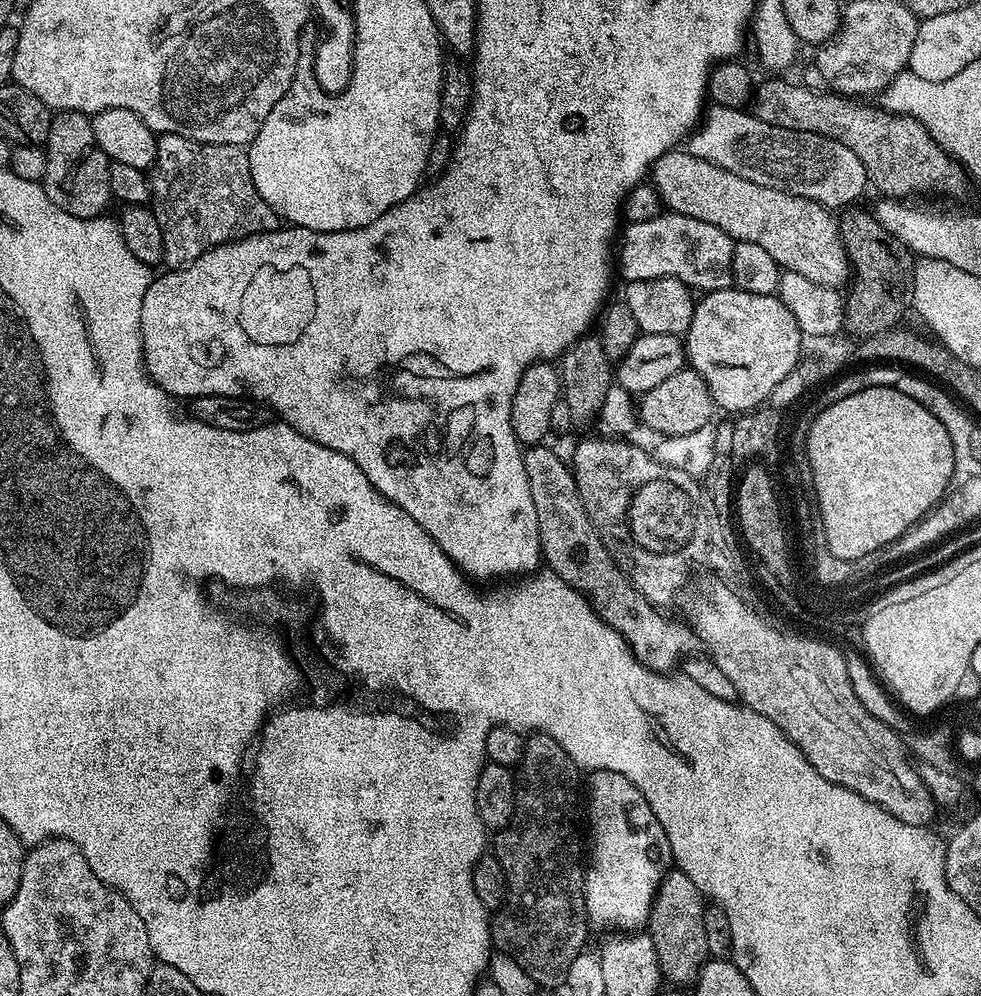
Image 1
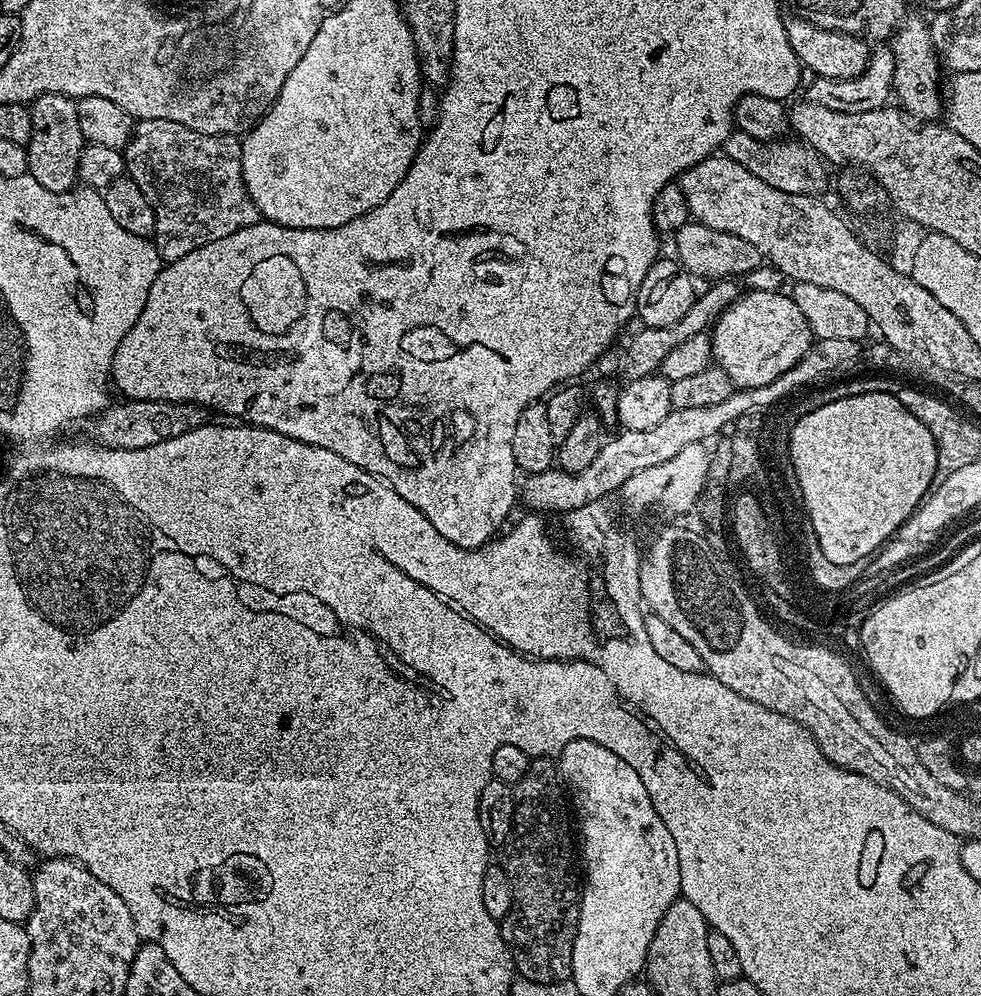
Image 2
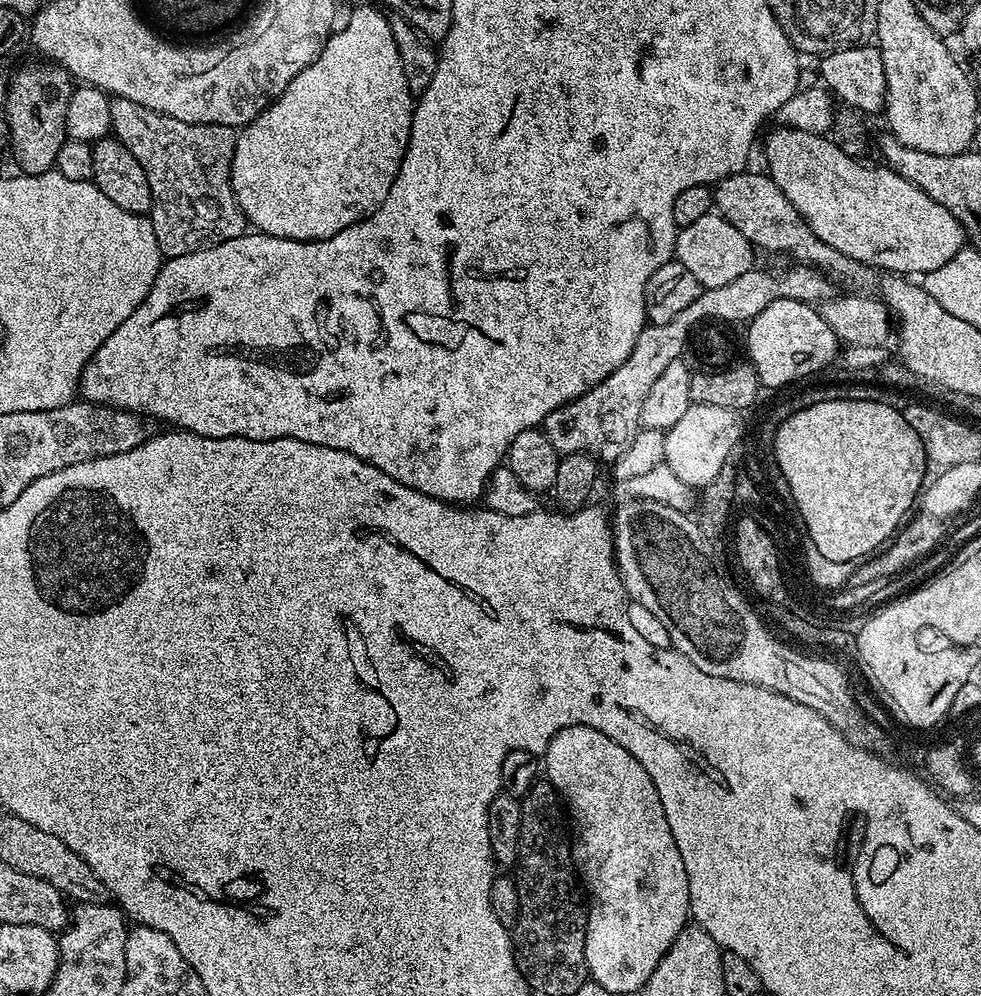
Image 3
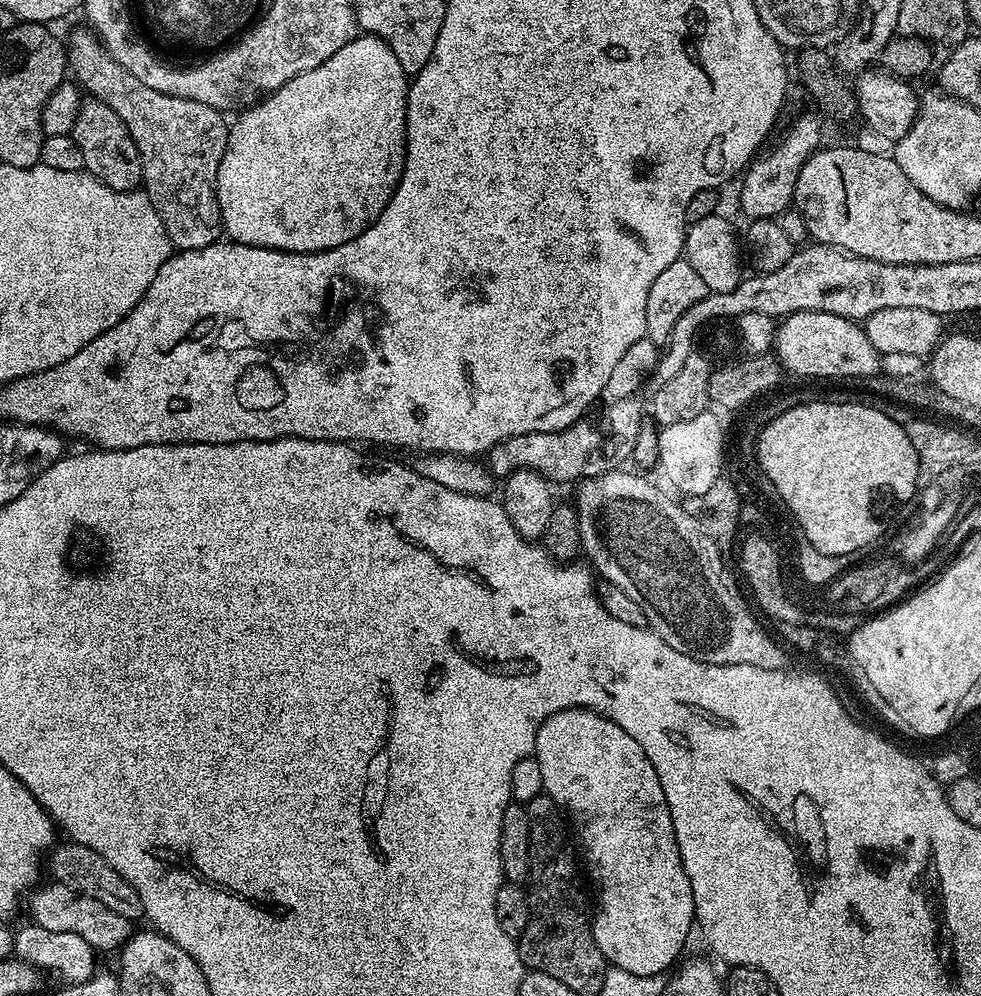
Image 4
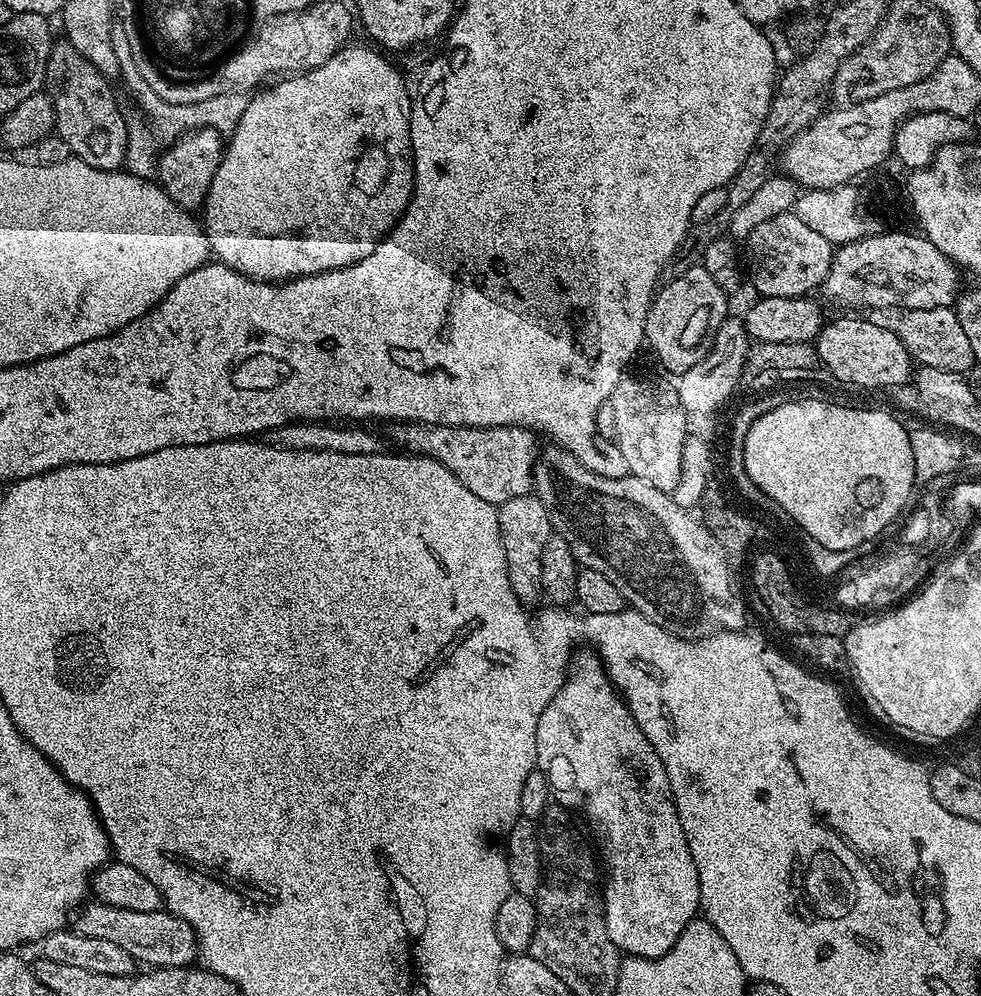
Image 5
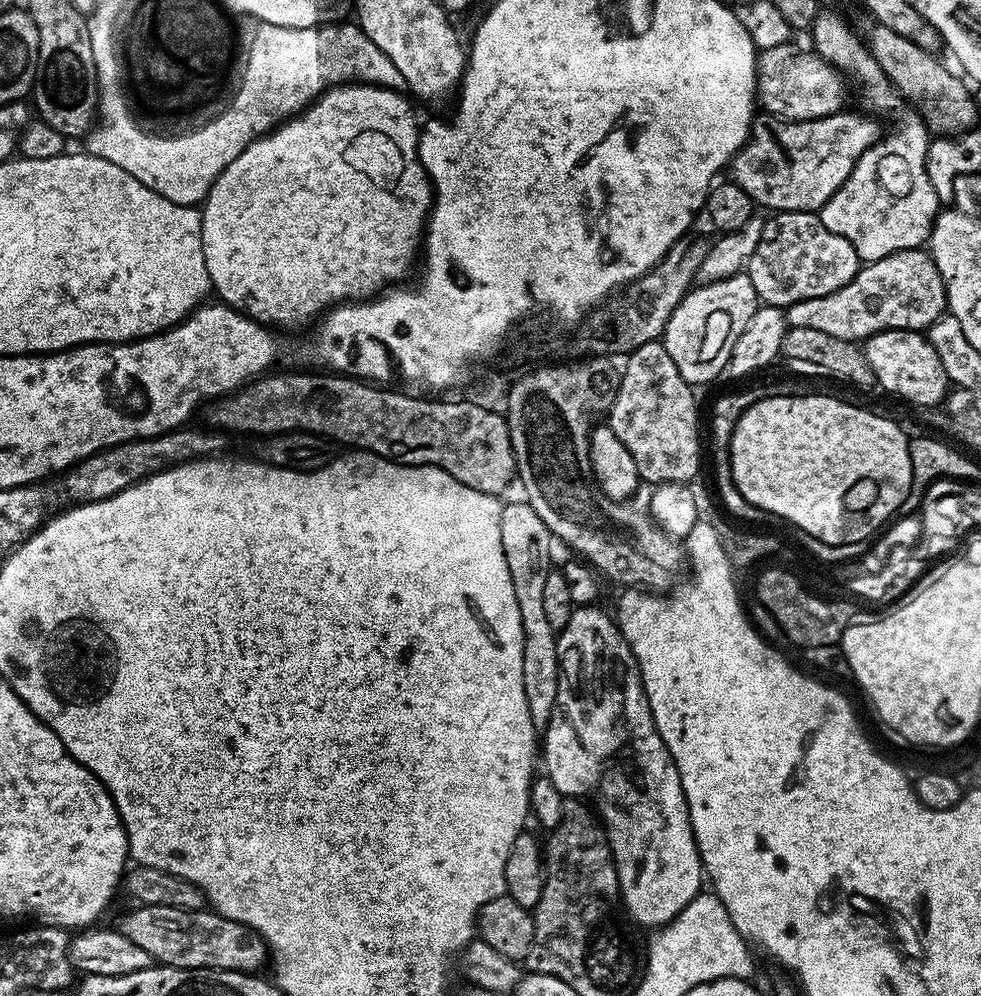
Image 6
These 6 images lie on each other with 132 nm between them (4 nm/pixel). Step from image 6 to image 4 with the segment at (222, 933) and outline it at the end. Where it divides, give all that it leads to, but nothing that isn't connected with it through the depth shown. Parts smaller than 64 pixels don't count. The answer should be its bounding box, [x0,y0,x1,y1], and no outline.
[26,883,133,954]

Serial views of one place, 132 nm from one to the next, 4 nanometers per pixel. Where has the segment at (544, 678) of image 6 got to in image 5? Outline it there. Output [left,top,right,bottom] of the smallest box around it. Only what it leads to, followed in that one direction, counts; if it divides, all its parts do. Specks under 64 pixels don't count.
[498,494,553,606]

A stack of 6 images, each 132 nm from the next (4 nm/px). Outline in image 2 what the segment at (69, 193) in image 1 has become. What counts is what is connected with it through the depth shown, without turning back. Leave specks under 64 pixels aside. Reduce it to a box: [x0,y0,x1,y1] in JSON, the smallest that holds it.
[27,94,86,192]

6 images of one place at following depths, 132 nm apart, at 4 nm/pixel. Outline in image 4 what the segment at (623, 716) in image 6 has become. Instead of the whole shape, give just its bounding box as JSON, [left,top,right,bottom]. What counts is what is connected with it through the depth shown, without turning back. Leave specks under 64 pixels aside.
[534,708,696,976]

